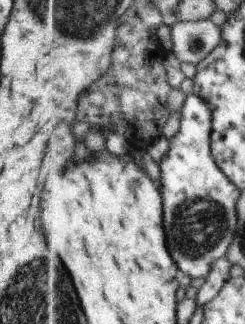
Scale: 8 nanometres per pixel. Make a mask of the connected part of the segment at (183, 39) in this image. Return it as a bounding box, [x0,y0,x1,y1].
[171,19,223,65]

